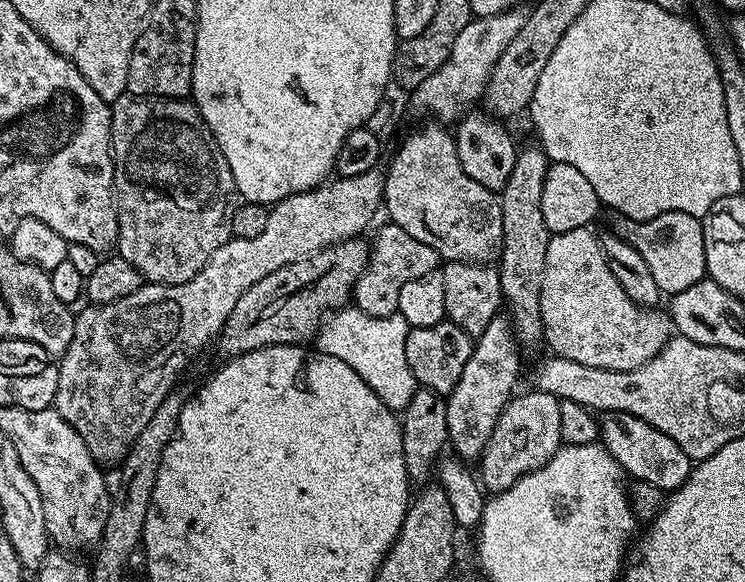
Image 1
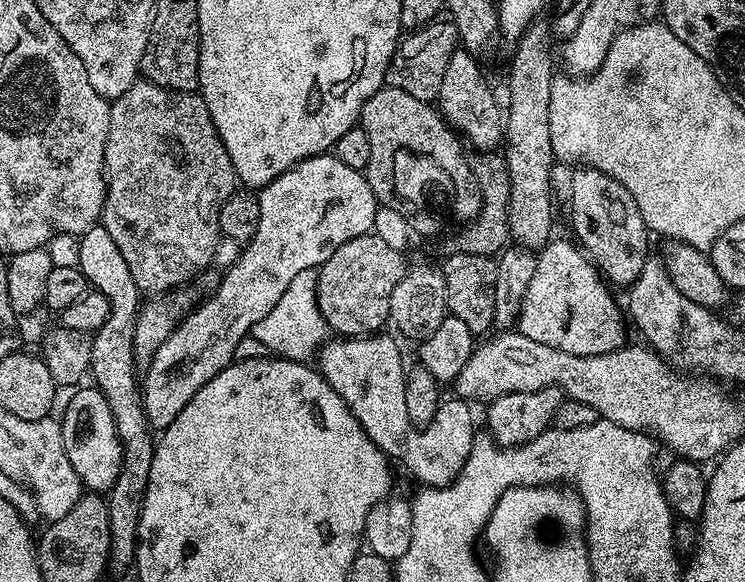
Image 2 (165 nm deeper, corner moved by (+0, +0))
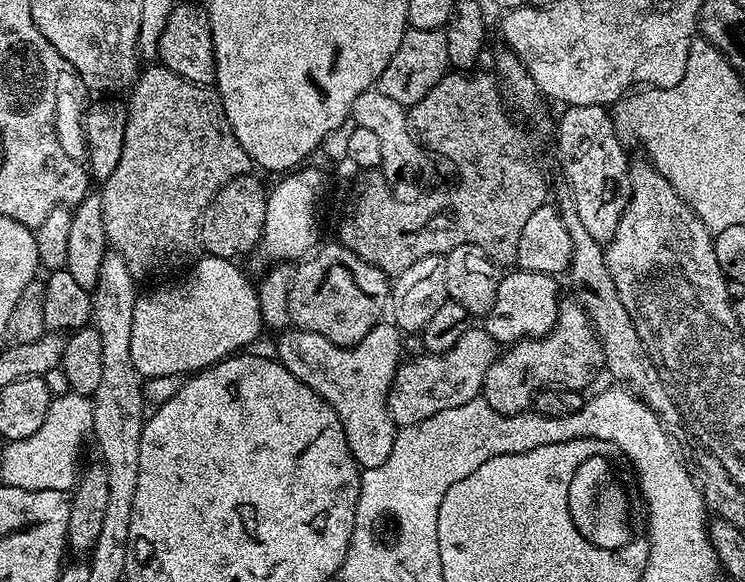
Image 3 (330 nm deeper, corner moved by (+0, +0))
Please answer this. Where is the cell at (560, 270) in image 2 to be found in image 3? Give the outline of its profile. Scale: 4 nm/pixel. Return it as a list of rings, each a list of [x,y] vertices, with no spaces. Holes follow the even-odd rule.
[[[512,270],[501,275],[494,306],[482,320],[482,327],[496,339],[497,345],[511,346],[525,338],[545,336],[555,328],[562,303],[562,296],[556,293],[556,280],[555,275],[546,272]]]

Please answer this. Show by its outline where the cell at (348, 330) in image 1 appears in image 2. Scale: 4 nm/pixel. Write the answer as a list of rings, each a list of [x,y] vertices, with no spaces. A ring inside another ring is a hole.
[[[315,271],[295,275],[270,314],[259,319],[252,328],[251,339],[256,339],[264,347],[261,349],[265,353],[281,360],[308,362],[319,353],[322,345],[329,339],[328,323],[322,318],[316,302],[316,277]]]

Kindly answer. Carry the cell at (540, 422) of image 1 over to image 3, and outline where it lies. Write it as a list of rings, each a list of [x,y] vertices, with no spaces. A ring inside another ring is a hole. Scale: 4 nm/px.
[[[565,299],[556,317],[556,326],[545,336],[525,338],[503,351],[486,372],[482,398],[498,414],[519,416],[533,407],[536,396],[545,388],[588,390],[604,368],[600,339],[583,304]]]

